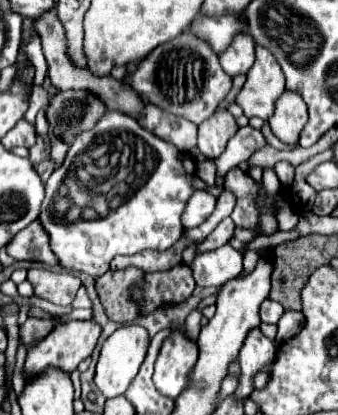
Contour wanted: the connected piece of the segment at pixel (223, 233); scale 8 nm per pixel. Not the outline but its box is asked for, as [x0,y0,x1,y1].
[198,217,236,251]

